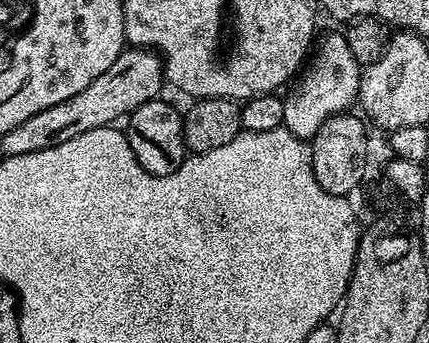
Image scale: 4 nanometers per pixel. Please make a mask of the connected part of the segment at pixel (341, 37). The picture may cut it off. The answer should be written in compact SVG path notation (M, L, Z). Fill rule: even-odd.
M345 32L330 33L321 41L322 38L317 42L304 72L289 86L290 94L282 97L283 126L303 139L314 138L316 131L320 131L320 127L324 127L326 121L339 113L347 112L351 108L350 104L353 106L357 102L362 78L362 69L356 55L352 55L352 47L348 47Z

